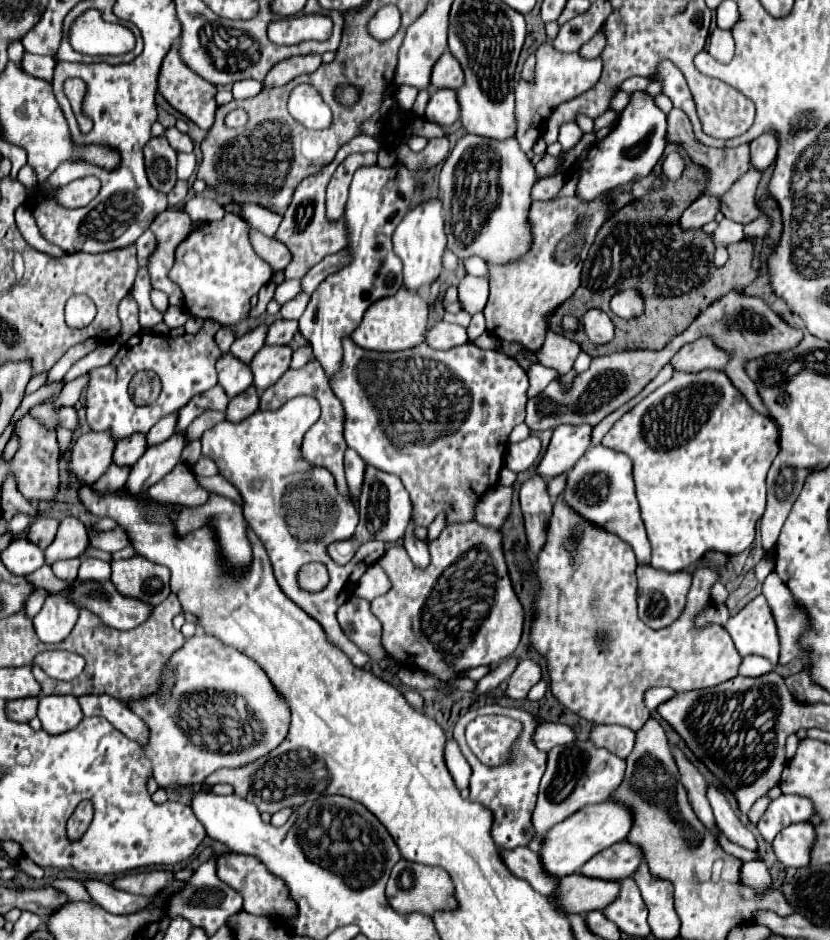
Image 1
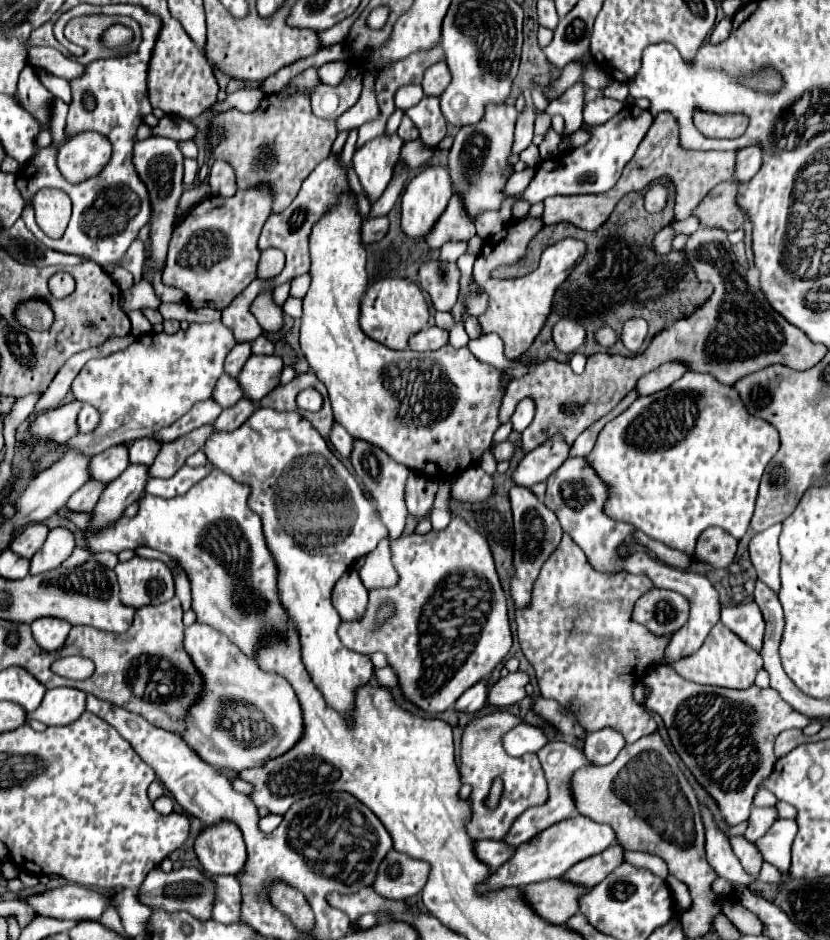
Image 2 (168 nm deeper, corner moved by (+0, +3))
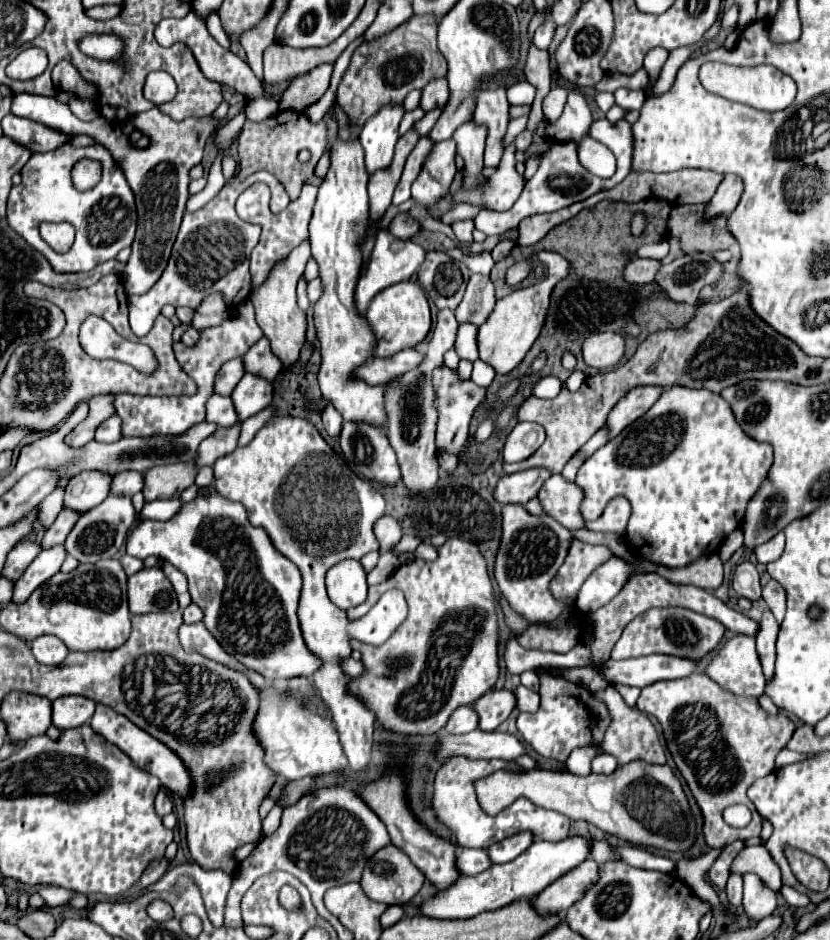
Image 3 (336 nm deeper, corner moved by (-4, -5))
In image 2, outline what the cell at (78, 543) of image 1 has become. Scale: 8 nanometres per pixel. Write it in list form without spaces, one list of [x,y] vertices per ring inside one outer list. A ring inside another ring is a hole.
[[[55,527],[49,531],[43,547],[31,557],[29,575],[39,575],[59,567],[75,549],[75,539],[69,529]]]

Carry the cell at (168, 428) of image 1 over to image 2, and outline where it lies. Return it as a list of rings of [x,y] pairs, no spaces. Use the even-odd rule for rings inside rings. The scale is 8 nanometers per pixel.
[[[149,437],[137,439],[129,449],[129,463],[149,467],[153,463],[153,457],[157,457],[159,449],[161,445],[157,445],[157,441],[149,441]]]

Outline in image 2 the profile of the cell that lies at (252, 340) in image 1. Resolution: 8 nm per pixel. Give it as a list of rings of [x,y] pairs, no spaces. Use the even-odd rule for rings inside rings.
[[[237,343],[225,359],[225,373],[229,377],[237,377],[249,357],[251,357],[251,343]]]

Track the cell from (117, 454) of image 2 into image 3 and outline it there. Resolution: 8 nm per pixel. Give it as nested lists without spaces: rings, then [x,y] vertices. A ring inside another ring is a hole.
[[[93,471],[75,475],[65,487],[65,507],[81,513],[97,507],[109,495],[111,479],[113,477],[105,477],[105,473],[93,473]]]

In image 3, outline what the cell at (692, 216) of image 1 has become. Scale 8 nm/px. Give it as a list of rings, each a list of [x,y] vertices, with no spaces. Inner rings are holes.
[[[635,257],[627,267],[625,267],[625,279],[633,285],[641,283],[651,283],[661,267],[659,259],[639,259]]]

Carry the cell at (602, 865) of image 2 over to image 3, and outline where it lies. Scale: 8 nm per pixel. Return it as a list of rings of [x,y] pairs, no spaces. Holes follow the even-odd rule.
[[[593,859],[583,861],[579,867],[557,879],[553,885],[549,885],[543,893],[539,893],[533,901],[537,905],[535,909],[541,911],[541,915],[551,913],[565,913],[575,901],[579,901],[589,887],[597,881],[599,865]]]

